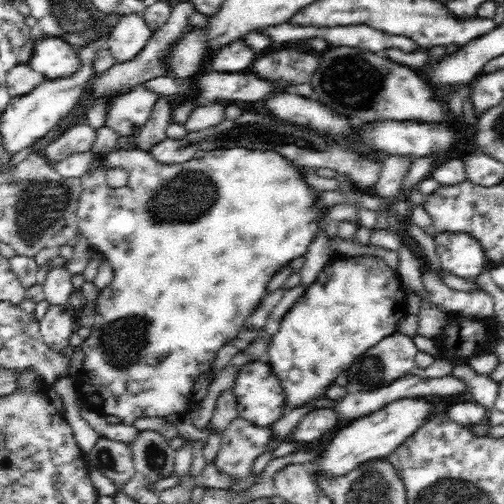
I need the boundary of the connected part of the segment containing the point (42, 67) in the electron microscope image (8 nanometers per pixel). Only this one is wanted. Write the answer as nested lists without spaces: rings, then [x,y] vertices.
[[[37,35],[34,51],[28,64],[44,76],[45,80],[68,78],[82,66],[80,48],[66,43],[57,37]]]

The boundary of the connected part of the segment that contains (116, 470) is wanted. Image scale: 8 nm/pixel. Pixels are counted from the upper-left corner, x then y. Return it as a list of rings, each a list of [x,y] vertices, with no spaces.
[[[102,437],[91,452],[85,454],[85,461],[110,478],[116,487],[124,486],[137,473],[130,445]]]

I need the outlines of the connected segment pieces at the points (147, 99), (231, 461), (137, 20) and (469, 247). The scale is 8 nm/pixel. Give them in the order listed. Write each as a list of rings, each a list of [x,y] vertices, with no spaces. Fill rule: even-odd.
[[[138,85],[126,94],[113,97],[106,107],[104,127],[122,136],[135,135],[148,122],[157,94]]]
[[[242,417],[230,422],[221,436],[221,446],[215,465],[220,471],[234,476],[238,485],[229,492],[244,492],[258,476],[251,476],[256,458],[265,450],[266,431]]]
[[[138,13],[124,14],[107,36],[107,48],[118,63],[132,61],[143,52],[153,32]]]
[[[437,232],[433,241],[441,268],[454,276],[477,276],[490,264],[481,244],[465,232]]]

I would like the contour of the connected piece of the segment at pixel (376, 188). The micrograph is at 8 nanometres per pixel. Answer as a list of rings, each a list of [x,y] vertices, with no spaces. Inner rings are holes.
[[[385,155],[382,159],[378,180],[372,188],[365,190],[366,194],[392,200],[400,192],[402,178],[404,178],[413,161],[414,156]]]

